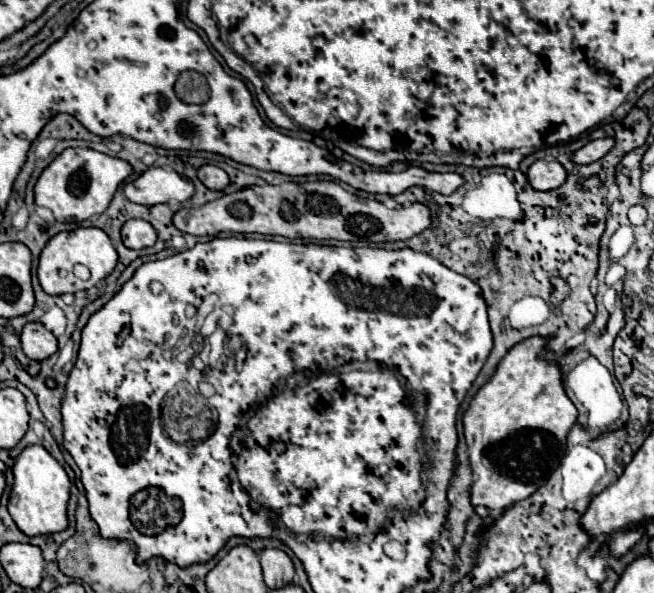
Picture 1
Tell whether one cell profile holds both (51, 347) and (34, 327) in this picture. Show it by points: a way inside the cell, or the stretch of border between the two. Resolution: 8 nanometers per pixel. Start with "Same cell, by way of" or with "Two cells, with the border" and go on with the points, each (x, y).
Same cell, by way of (41, 329)

